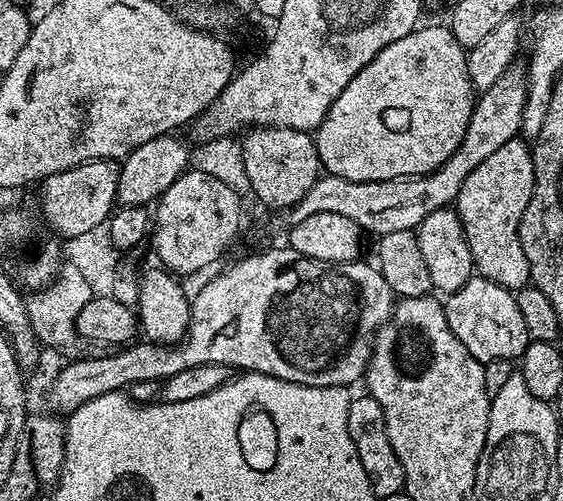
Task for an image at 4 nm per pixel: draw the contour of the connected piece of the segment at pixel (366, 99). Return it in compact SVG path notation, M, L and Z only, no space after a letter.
M449 25L416 28L408 36L388 44L340 92L326 119L318 125L318 160L325 173L344 176L344 180L371 182L412 178L430 174L460 148L464 128L474 111L476 91L466 67L467 51L452 36Z

